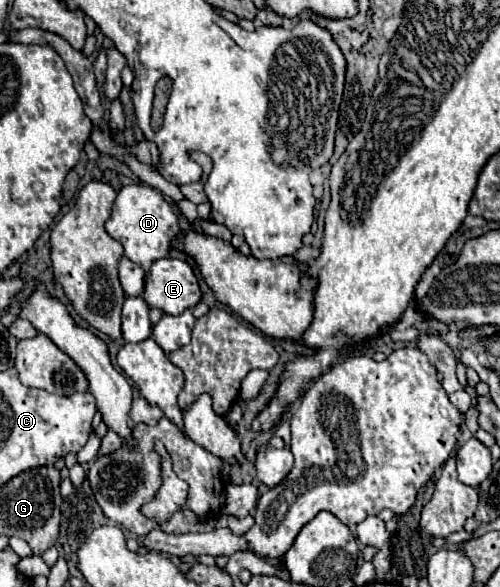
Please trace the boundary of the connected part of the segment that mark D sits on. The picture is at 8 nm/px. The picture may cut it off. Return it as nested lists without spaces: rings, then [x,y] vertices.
[[[129,184],[123,186],[113,202],[111,216],[105,222],[107,234],[121,242],[125,248],[125,256],[139,264],[145,272],[149,272],[151,264],[159,258],[165,258],[171,248],[171,240],[179,234],[179,218],[173,212],[171,204],[163,198],[163,194],[147,184]]]

